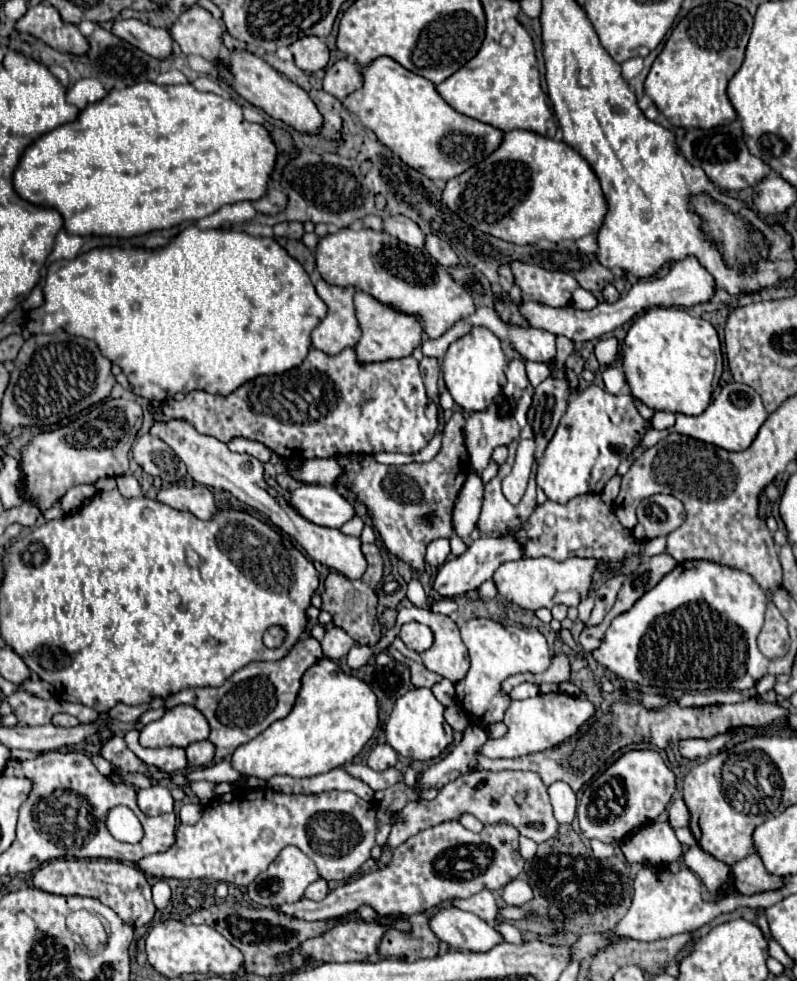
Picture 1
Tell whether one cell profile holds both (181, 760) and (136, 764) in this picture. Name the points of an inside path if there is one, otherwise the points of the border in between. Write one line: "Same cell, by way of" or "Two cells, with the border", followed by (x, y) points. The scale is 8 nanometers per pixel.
Two cells, with the border (136, 751), (141, 761), (144, 761), (147, 765), (155, 766), (163, 773), (170, 774)

